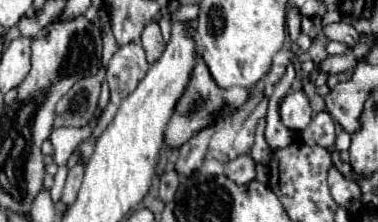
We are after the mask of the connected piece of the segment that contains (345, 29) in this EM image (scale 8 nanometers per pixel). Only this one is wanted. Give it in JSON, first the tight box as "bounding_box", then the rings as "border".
{"bounding_box":[323,22,357,46],"border":[[[343,22],[323,26],[323,34],[329,40],[337,40],[337,42],[343,42],[347,46],[355,46],[357,44],[357,30],[353,26],[349,26],[349,24],[343,24]]]}

